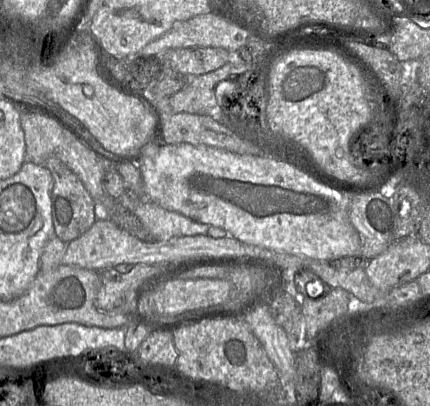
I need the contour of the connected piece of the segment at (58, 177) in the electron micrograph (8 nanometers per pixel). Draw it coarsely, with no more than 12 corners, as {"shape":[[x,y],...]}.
{"shape":[[56,157],[51,215],[65,243],[95,223],[95,201],[78,176]]}

